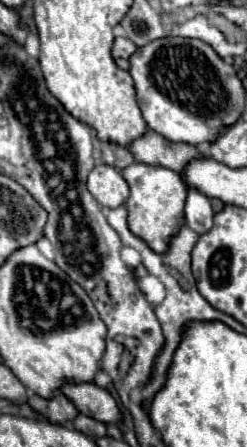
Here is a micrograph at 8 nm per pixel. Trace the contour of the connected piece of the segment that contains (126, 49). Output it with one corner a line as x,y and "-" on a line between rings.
116,37
114,43
112,43
112,57
124,57
124,59
128,59
134,53
134,49
136,49
136,45
130,39

